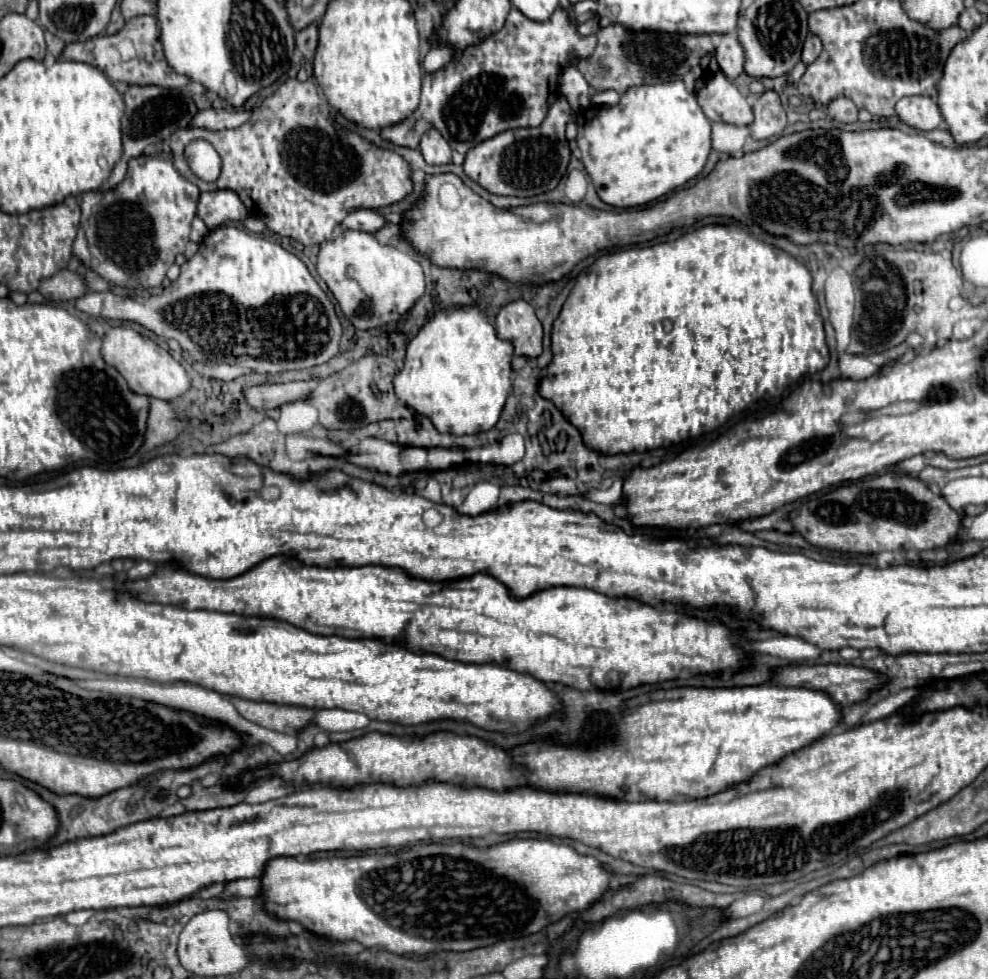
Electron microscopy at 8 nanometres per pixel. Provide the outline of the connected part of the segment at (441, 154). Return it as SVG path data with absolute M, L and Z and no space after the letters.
M429 129L421 137L419 149L421 149L421 153L429 165L445 165L451 161L451 147L441 137L441 133L437 129Z

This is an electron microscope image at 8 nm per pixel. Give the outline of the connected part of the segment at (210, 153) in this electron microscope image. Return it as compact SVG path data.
M197 139L191 141L185 149L185 157L189 161L189 167L193 169L193 173L203 179L203 181L215 181L221 173L221 157L219 153L213 149L211 143Z

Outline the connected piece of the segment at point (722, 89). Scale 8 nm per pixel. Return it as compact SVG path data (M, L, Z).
M721 71L715 73L715 77L711 77L711 81L707 81L707 85L697 93L697 101L711 121L723 121L731 125L751 123L751 105Z

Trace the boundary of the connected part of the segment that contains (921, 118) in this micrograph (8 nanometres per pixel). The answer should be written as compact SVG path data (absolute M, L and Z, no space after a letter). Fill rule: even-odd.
M903 97L897 101L895 111L899 119L913 129L931 131L943 127L943 117L931 97Z

